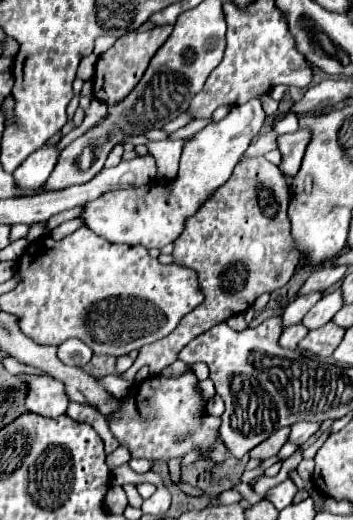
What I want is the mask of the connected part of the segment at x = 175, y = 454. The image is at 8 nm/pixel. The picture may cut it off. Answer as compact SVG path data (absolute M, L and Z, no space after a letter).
M179 360L163 368L161 374L143 380L141 388L133 386L121 400L121 408L113 412L107 422L113 436L121 446L129 448L133 458L147 458L151 462L183 458L193 450L201 454L213 450L221 426L221 418L207 412L197 376Z

